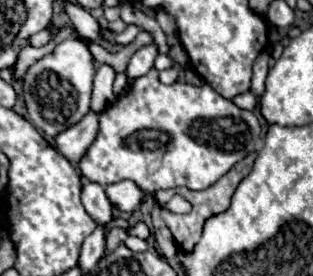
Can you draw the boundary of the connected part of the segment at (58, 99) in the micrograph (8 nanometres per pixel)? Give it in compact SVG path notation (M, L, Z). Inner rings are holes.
M78 37L58 43L54 53L32 65L24 77L24 99L34 127L44 131L48 137L56 137L64 129L76 125L90 111L94 73L94 57L88 51L88 45Z

